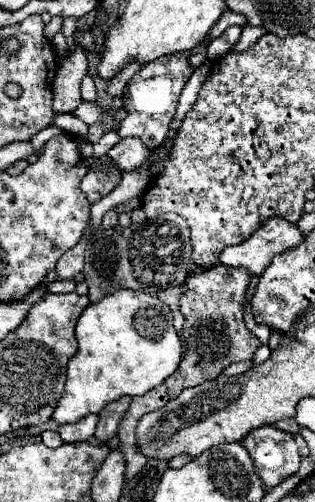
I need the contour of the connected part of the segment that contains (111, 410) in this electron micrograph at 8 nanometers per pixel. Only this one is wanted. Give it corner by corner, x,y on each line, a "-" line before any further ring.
124,395
124,397
120,397
118,401
112,401
112,403
108,403
102,411
100,411
100,419
98,419
98,427
96,427
96,433
94,433
94,437
96,439
100,439
100,441
104,441
104,443
108,443
114,435
116,435
116,429
118,429
118,425
120,425
120,421
124,419
124,415
126,415
126,411
128,411
128,407
130,407
130,397
128,395

